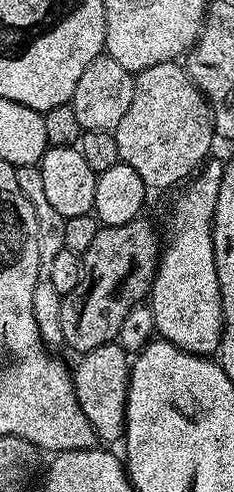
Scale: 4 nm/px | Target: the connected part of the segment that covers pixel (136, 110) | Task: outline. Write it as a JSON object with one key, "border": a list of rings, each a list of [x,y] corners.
{"border":[[[178,61],[153,64],[153,68],[145,68],[134,75],[133,101],[129,104],[125,116],[121,116],[121,124],[113,131],[117,140],[119,160],[147,185],[148,191],[167,190],[186,183],[208,161],[211,150],[211,138],[216,137],[211,123],[211,106],[205,96],[193,84],[186,69]]]}

